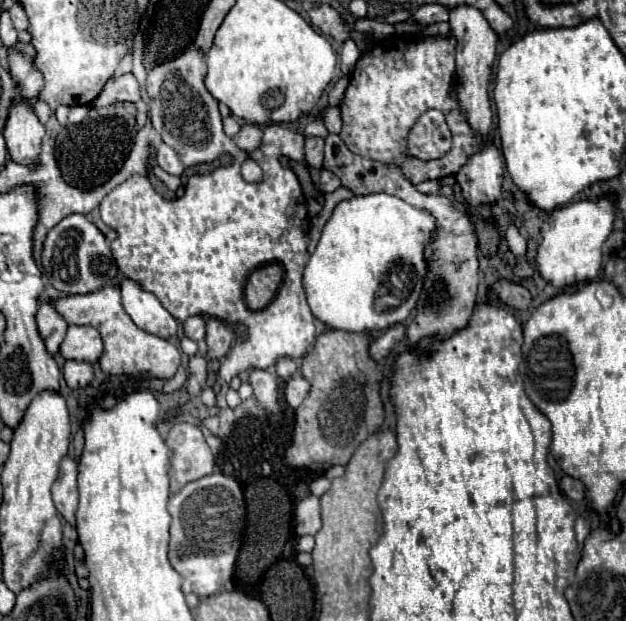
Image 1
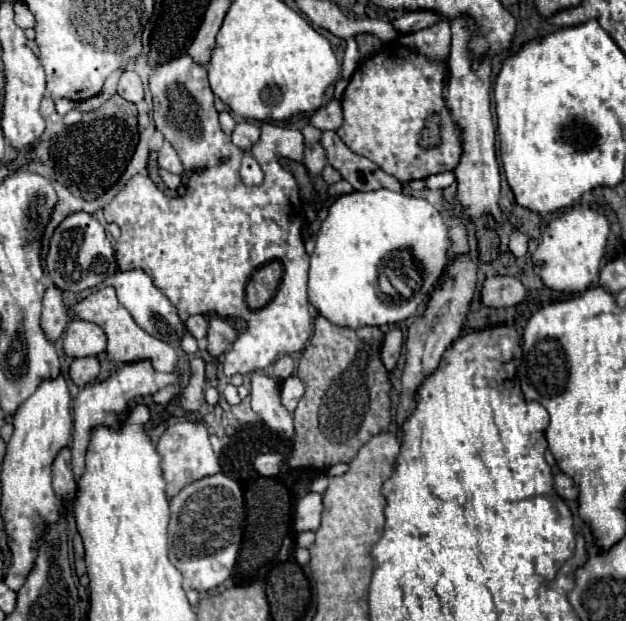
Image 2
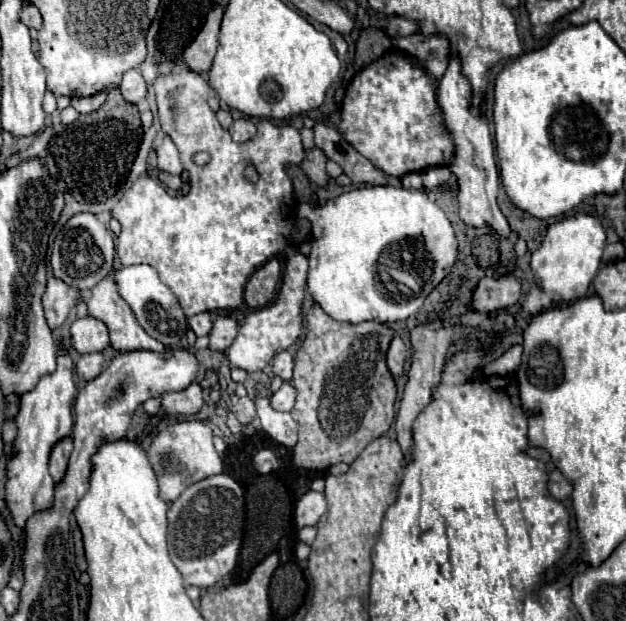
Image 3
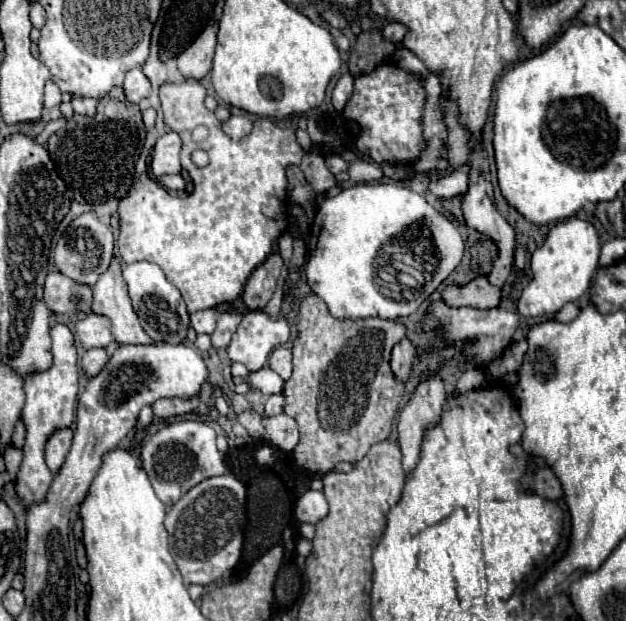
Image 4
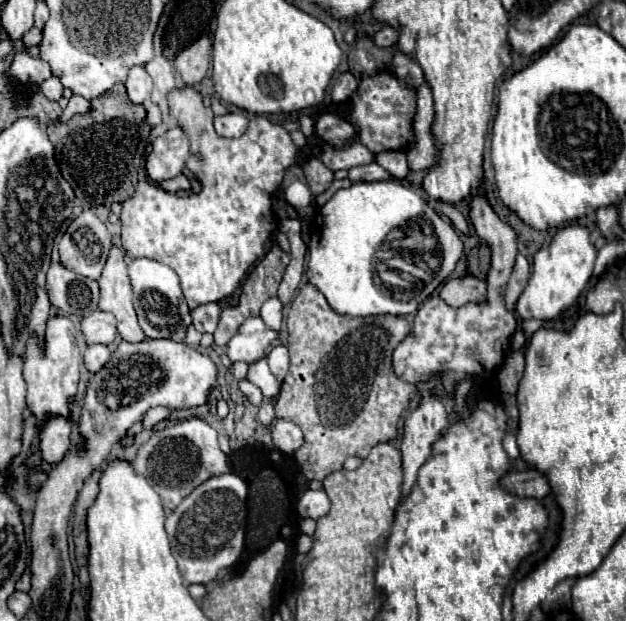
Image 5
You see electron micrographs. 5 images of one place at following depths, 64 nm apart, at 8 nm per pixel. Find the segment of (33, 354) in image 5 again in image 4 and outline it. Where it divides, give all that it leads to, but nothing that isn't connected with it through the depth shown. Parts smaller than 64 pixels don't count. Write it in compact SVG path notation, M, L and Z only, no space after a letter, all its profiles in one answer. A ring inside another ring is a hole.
M56 324L50 330L52 336L52 354L54 364L50 370L26 376L24 380L24 392L26 392L26 404L22 408L22 422L26 426L26 438L24 438L24 458L16 472L16 496L22 502L22 506L32 506L36 500L44 500L44 492L48 492L48 484L52 484L52 474L48 466L44 464L44 444L48 442L48 436L56 432L56 428L70 428L74 422L74 402L78 396L78 366L76 366L76 346L74 336L68 326Z

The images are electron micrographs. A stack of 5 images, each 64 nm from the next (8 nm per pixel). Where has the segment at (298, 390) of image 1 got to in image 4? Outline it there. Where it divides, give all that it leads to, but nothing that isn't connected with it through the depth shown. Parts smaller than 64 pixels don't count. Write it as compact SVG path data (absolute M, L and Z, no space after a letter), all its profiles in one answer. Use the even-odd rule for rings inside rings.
M280 392L280 394L272 394L272 396L268 398L268 402L266 402L264 414L268 414L268 416L282 414L282 412L284 412L284 402L286 402L286 398L284 398L282 392Z

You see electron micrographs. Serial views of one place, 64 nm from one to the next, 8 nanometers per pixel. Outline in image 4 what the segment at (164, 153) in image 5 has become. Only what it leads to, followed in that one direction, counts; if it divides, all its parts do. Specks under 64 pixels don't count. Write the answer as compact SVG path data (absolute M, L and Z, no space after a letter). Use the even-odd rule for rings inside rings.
M166 132L162 138L158 138L150 164L156 178L162 174L180 174L180 148L182 144L176 132Z

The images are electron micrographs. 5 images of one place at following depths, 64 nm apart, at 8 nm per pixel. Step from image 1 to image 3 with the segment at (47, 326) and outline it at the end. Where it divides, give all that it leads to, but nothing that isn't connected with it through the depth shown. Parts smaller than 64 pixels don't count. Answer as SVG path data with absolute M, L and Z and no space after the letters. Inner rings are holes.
M56 278L48 280L48 288L42 296L42 304L44 304L44 316L48 320L50 330L56 330L66 322L70 306L76 304L78 298L80 298L80 290Z

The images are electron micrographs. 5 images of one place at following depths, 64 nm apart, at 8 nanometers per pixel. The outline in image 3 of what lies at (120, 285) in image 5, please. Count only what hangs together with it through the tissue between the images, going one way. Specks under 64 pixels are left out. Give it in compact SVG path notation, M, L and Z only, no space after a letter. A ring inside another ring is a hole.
M112 276L104 278L102 282L98 282L92 290L90 290L90 298L86 300L88 306L88 316L100 320L106 324L108 332L110 332L110 346L116 352L132 352L132 350L150 350L150 352L166 352L168 348L164 344L160 344L158 340L154 340L152 336L148 336L144 332L144 328L136 322L130 306L118 296L116 292L116 284L112 280Z

